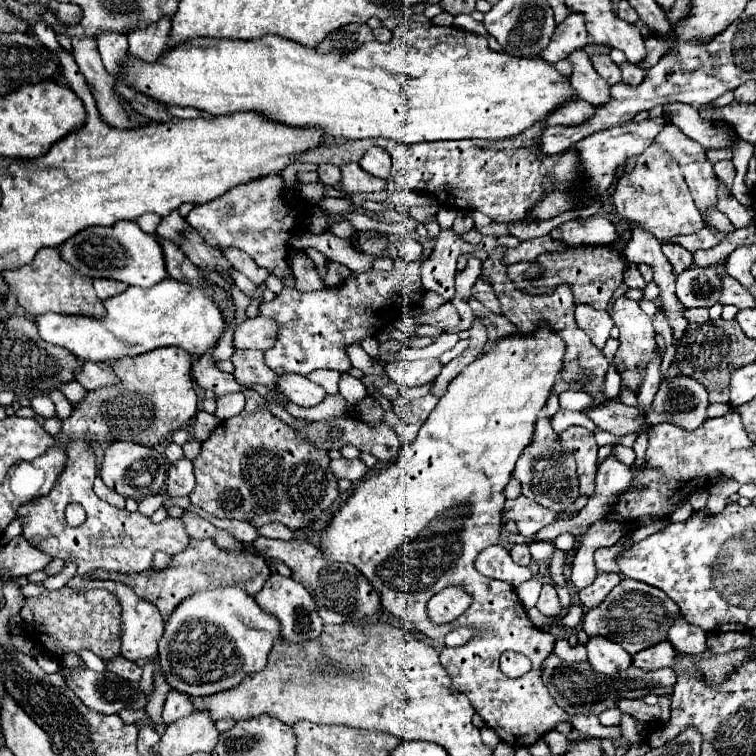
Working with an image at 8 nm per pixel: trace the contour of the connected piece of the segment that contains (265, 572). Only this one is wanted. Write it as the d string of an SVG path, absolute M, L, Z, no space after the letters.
M190 540L188 548L176 556L172 556L172 564L166 570L160 572L152 572L148 574L118 574L118 572L108 572L108 570L92 570L88 572L90 580L118 580L128 584L140 598L144 598L146 602L152 602L164 622L168 620L168 614L172 614L172 610L188 596L196 594L196 592L204 592L204 590L212 590L216 586L238 586L242 590L246 590L250 596L254 596L264 582L270 576L270 568L266 564L266 560L258 554L250 554L250 552L226 552L220 550L212 540Z

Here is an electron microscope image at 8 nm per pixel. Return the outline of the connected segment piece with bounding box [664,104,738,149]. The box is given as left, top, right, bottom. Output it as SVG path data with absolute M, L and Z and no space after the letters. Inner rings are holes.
M666 104L664 118L668 118L668 124L678 126L688 138L700 142L705 149L730 148L734 142L738 142L736 134L728 126L704 122L698 110L692 106Z

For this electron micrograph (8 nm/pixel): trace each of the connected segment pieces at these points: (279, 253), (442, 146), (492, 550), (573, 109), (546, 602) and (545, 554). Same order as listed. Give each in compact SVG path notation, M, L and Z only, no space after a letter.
M280 174L260 178L250 184L236 186L208 204L194 206L186 220L210 246L240 248L242 252L250 254L258 266L266 268L280 280L292 278L292 270L288 266L290 238L298 232L306 216L300 198L290 200L286 194L288 190L284 190L284 178Z
M534 124L518 138L508 140L448 140L448 142L420 142L420 144L400 144L396 140L368 138L368 140L350 140L332 148L316 148L298 158L298 162L312 164L350 164L358 162L368 148L380 146L392 158L390 180L396 182L396 190L420 192L434 196L440 206L454 210L480 210L490 216L494 222L524 222L528 220L526 212L542 198L542 178L552 174L562 188L576 188L576 168L578 154L576 150L566 150L556 156L540 154L538 136L542 124Z
M488 546L476 558L476 570L488 578L510 582L514 588L532 578L532 570L512 562L510 552L504 546Z
M576 98L572 102L562 104L556 112L552 112L546 118L546 124L548 126L578 126L580 122L586 122L586 118L592 118L592 114L594 114L594 106Z
M544 584L536 608L544 616L548 616L548 618L558 618L562 614L562 606L560 606L560 600L558 600L558 594L556 594L554 584Z
M534 542L534 544L530 544L530 554L540 564L548 564L552 560L552 550L554 550L552 542Z

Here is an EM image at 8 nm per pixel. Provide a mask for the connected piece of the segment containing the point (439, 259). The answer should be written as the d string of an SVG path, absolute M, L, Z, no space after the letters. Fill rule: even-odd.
M442 230L436 238L432 254L422 260L422 286L432 290L448 300L454 298L454 278L456 278L456 260L460 254L474 252L474 246L456 236L454 230Z

